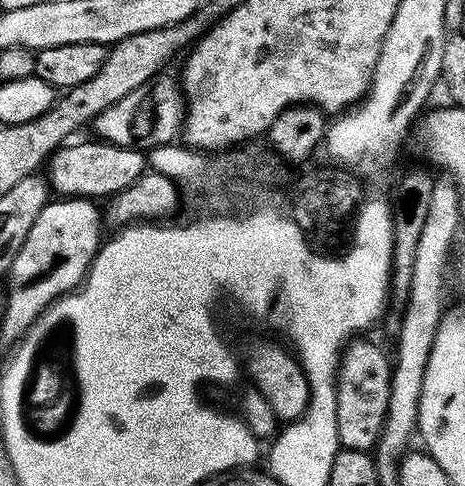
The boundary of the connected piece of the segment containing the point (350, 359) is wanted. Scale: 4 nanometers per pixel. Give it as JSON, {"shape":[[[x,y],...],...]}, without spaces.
{"shape":[[[355,338],[344,347],[337,373],[337,434],[340,445],[349,450],[371,452],[379,443],[379,435],[389,410],[393,360],[367,338]]]}

